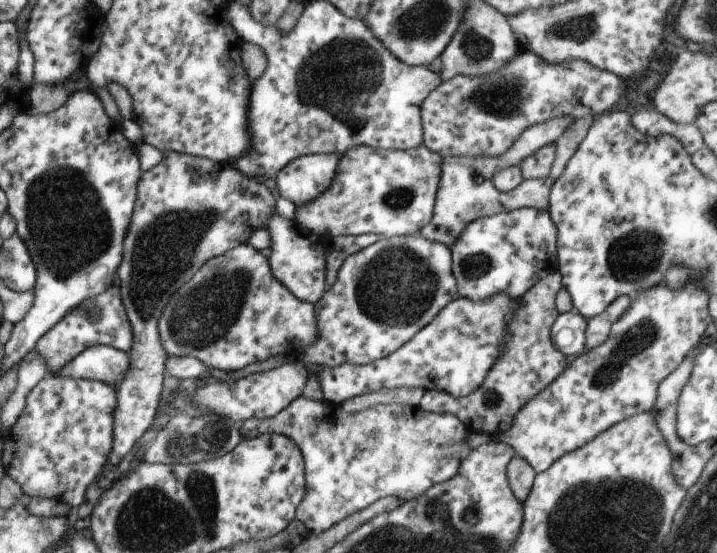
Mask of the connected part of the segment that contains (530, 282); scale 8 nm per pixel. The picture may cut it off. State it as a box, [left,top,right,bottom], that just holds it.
[449,207,557,301]

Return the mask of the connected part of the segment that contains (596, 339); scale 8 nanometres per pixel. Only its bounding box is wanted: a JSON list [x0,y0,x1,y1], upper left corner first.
[586,295,631,351]

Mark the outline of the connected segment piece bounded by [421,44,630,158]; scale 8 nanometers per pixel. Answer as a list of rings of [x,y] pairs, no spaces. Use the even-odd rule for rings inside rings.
[[[523,44],[518,54],[504,63],[499,70],[484,76],[456,75],[442,81],[424,99],[421,106],[423,144],[428,150],[443,157],[502,156],[527,128],[555,118],[569,117],[574,122],[611,112],[613,107],[616,108],[623,102],[628,90],[630,90],[629,81],[616,73],[593,67],[582,59],[570,59],[563,63],[552,64]]]

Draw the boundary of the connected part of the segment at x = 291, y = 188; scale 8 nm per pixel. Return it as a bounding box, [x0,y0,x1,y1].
[275,152,341,208]

